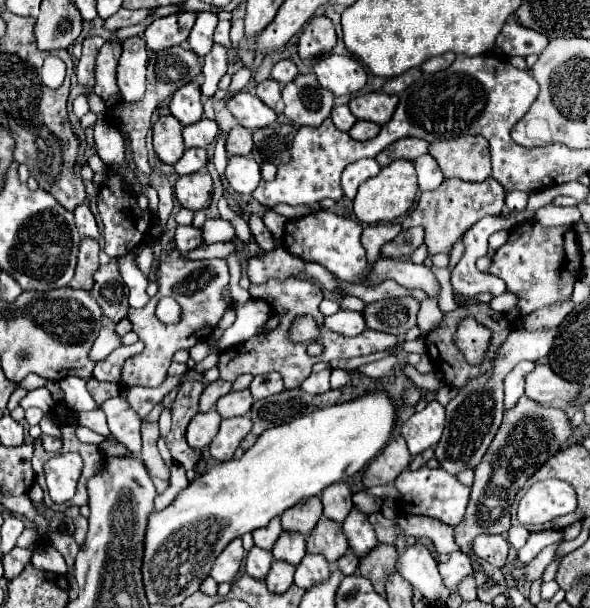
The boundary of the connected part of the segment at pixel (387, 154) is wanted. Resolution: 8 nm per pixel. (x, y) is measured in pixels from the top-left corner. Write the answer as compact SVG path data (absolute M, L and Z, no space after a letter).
M405 138L405 140L397 140L397 144L391 144L389 148L385 148L385 152L381 152L375 160L379 162L379 166L389 166L393 160L405 158L405 160L415 160L421 154L427 154L429 144L425 140L413 140L413 138Z

